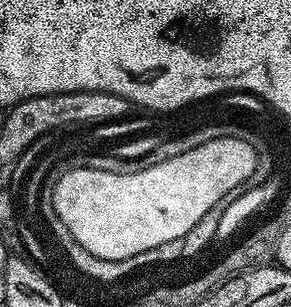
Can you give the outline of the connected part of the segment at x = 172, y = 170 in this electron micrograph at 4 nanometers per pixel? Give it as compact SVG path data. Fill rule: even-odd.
M223 136L139 173L70 169L54 187L55 213L83 249L104 260L121 261L183 238L222 196L243 185L257 168L256 151L247 140Z

